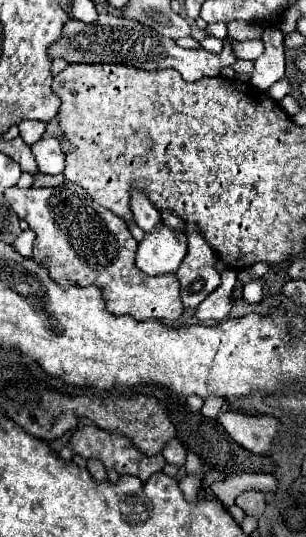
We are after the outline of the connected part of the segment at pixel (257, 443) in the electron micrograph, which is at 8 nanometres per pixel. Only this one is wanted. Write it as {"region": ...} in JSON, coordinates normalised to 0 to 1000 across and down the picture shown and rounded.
{"region":[[[739,764],[712,771],[712,786],[732,801],[804,838],[837,845],[876,845],[908,804],[908,786],[869,771],[791,771],[765,764]]]}

